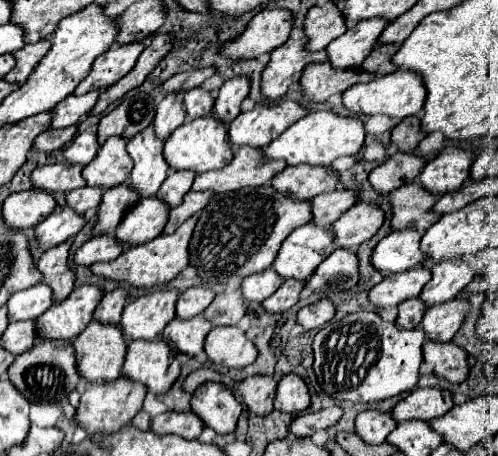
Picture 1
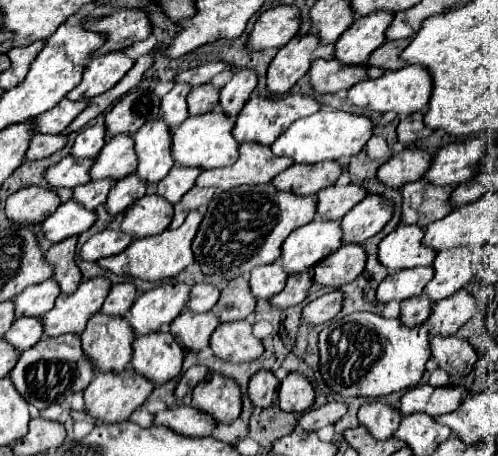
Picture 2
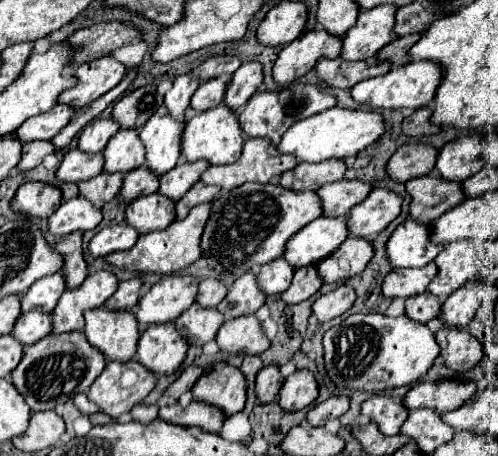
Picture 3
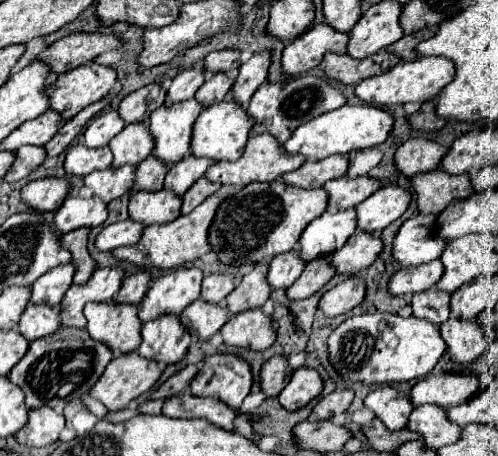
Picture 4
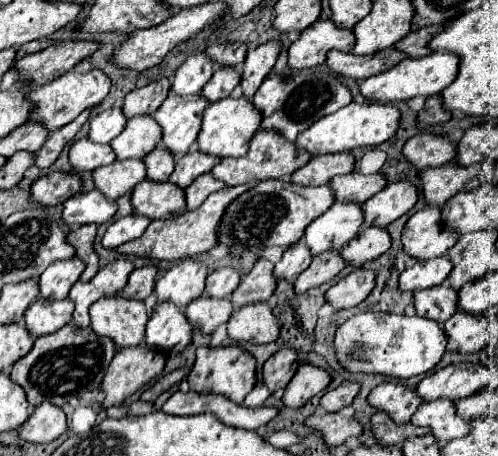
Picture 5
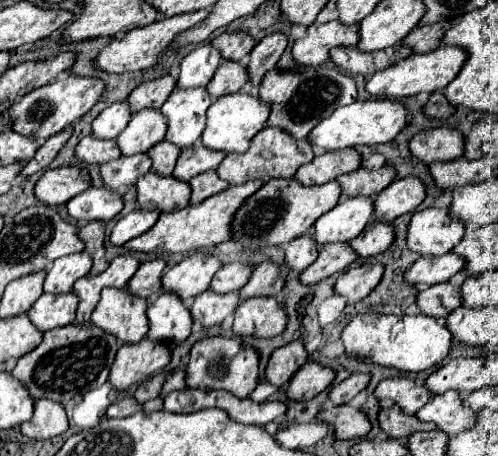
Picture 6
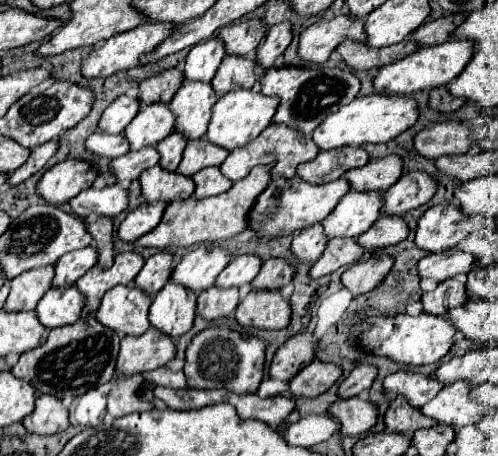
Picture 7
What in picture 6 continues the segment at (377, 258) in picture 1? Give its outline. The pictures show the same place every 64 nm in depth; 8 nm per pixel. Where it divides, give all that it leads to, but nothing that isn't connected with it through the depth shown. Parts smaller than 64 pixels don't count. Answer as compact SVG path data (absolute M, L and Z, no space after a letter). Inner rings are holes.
M426 208L414 212L408 226L408 248L420 256L442 256L450 252L464 236L464 226L448 216L444 208Z

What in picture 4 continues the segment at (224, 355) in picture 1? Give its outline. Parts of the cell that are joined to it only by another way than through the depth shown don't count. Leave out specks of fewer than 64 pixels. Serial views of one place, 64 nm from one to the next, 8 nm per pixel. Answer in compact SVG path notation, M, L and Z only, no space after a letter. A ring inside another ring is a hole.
M246 310L232 316L224 324L220 334L226 346L252 348L258 352L270 348L276 340L276 334L270 326L270 318L264 316L260 310Z

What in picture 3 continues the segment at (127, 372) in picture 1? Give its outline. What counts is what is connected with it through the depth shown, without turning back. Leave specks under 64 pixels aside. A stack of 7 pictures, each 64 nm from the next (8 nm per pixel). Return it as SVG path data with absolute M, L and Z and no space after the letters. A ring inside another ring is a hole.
M152 324L138 340L136 360L154 372L156 378L164 374L174 374L186 358L188 342L176 332L174 324Z

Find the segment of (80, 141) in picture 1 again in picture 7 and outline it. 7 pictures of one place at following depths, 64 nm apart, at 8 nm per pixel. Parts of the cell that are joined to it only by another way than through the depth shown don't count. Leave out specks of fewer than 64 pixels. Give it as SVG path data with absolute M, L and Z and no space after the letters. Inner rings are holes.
M120 96L114 100L114 104L110 108L104 110L104 114L98 122L98 130L106 132L106 134L122 134L138 110L140 110L140 104L136 98Z

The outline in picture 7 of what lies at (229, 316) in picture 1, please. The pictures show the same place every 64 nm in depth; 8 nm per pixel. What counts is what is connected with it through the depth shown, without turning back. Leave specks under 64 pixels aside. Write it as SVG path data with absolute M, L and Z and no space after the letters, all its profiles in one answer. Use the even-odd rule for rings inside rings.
M270 258L262 264L258 276L250 282L252 290L280 290L292 280L292 266L282 258Z

